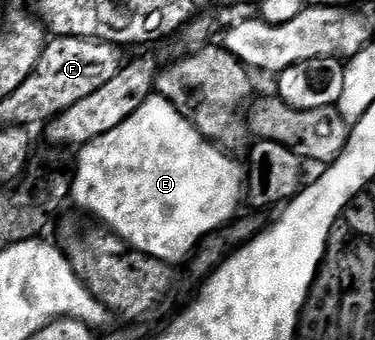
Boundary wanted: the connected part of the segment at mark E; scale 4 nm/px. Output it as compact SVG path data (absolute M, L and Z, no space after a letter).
M149 95L118 129L110 129L110 133L102 133L102 137L85 143L77 155L80 156L74 159L71 202L85 207L89 216L99 220L129 247L169 265L183 264L210 232L232 222L241 210L241 164L239 167L229 152L209 141L161 95Z

